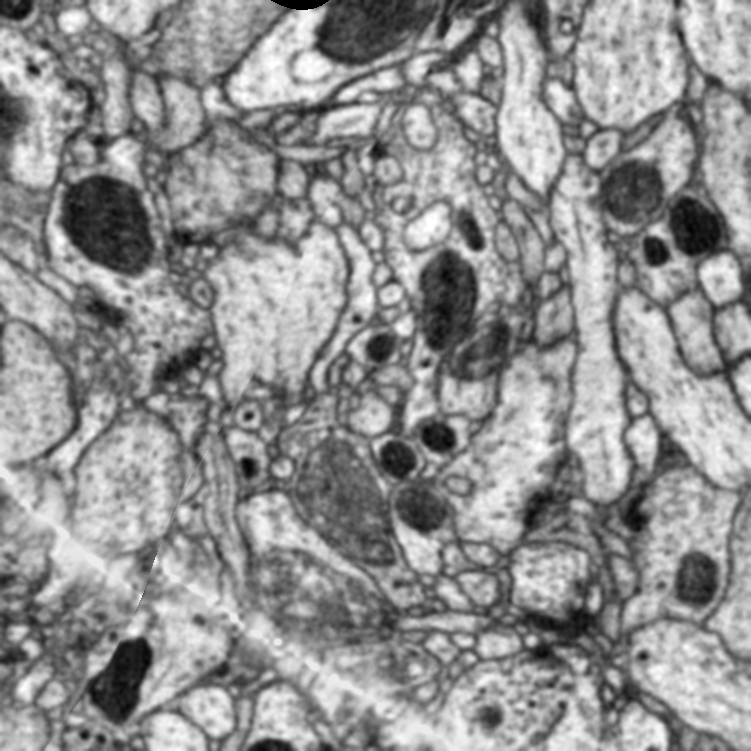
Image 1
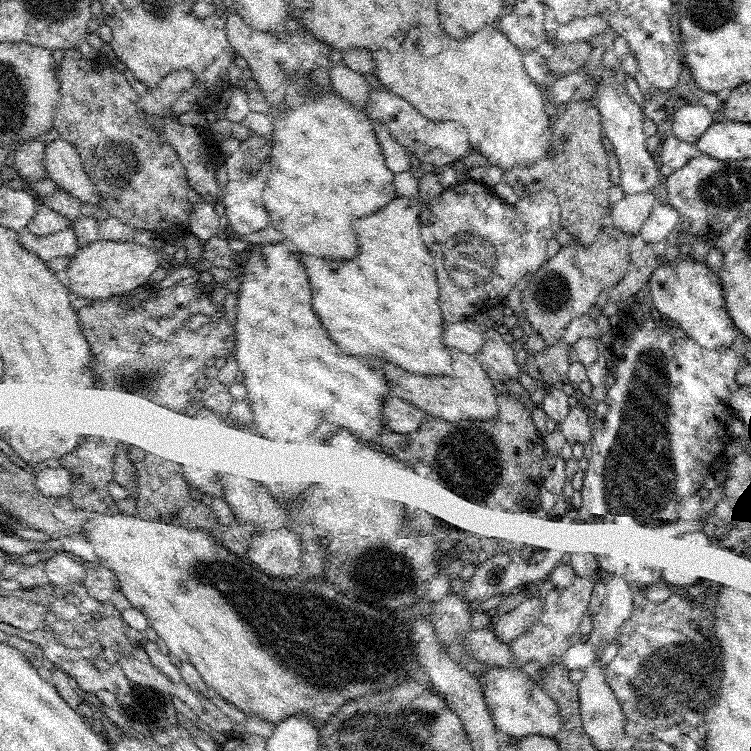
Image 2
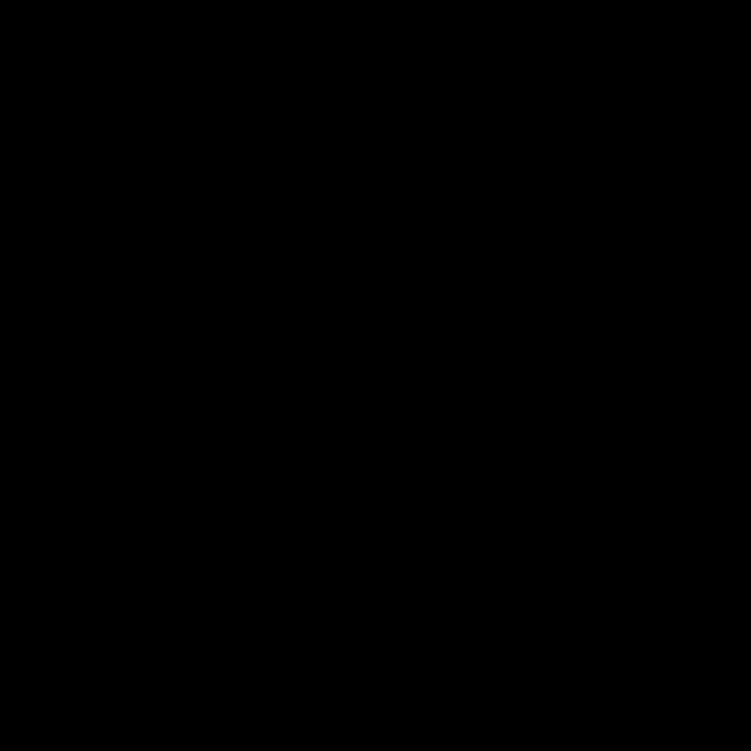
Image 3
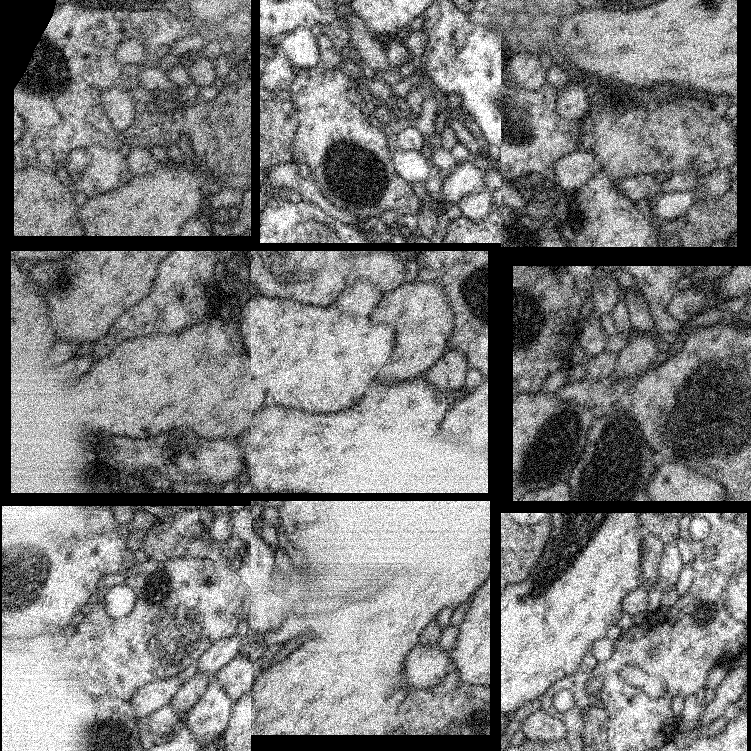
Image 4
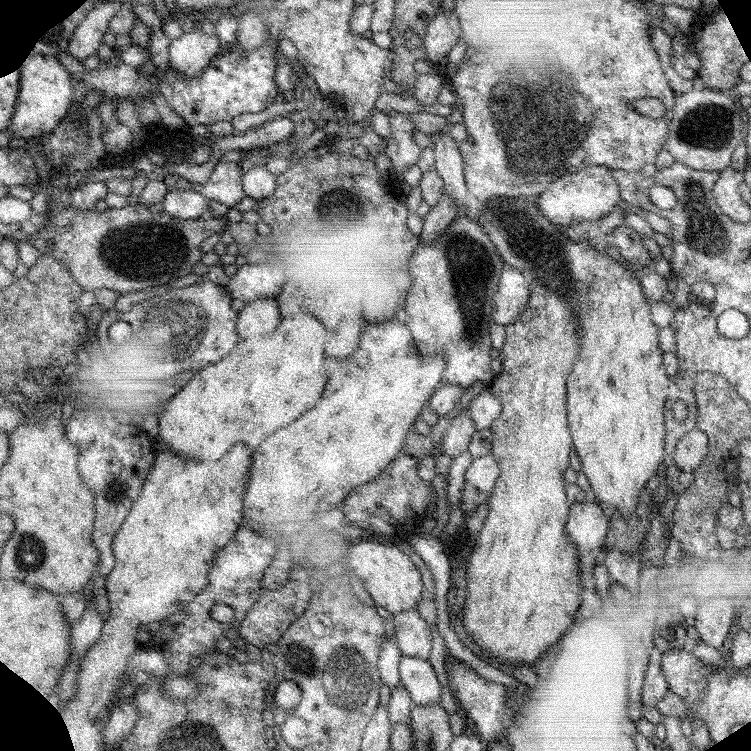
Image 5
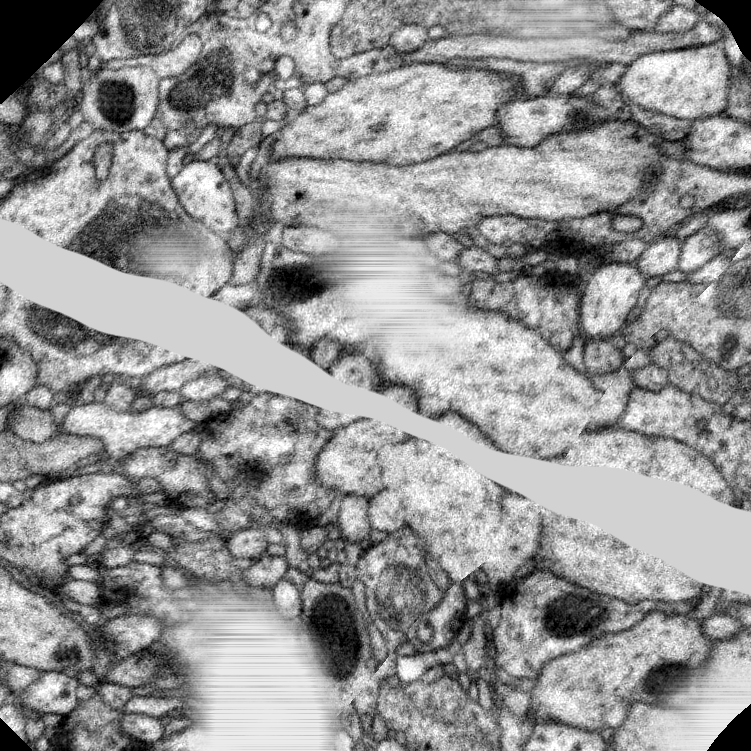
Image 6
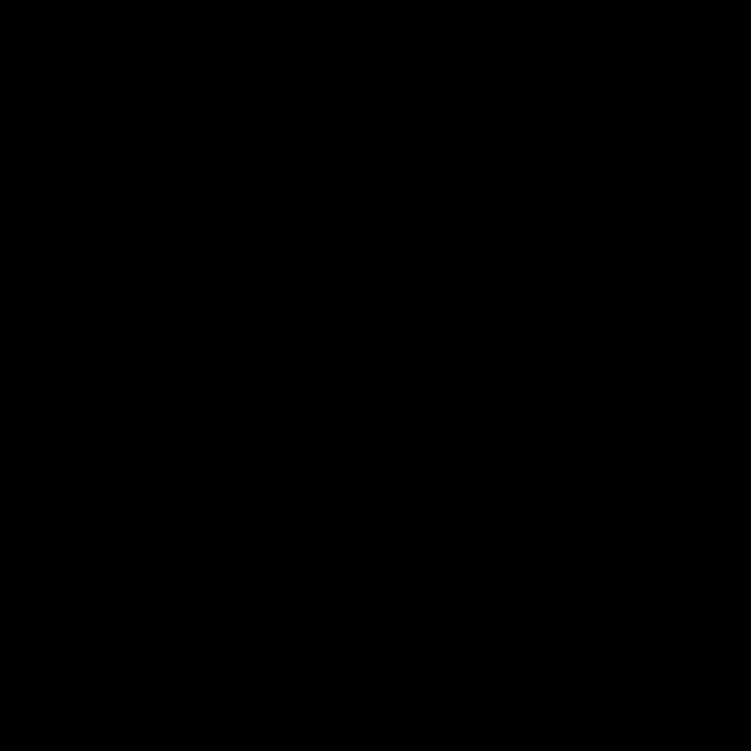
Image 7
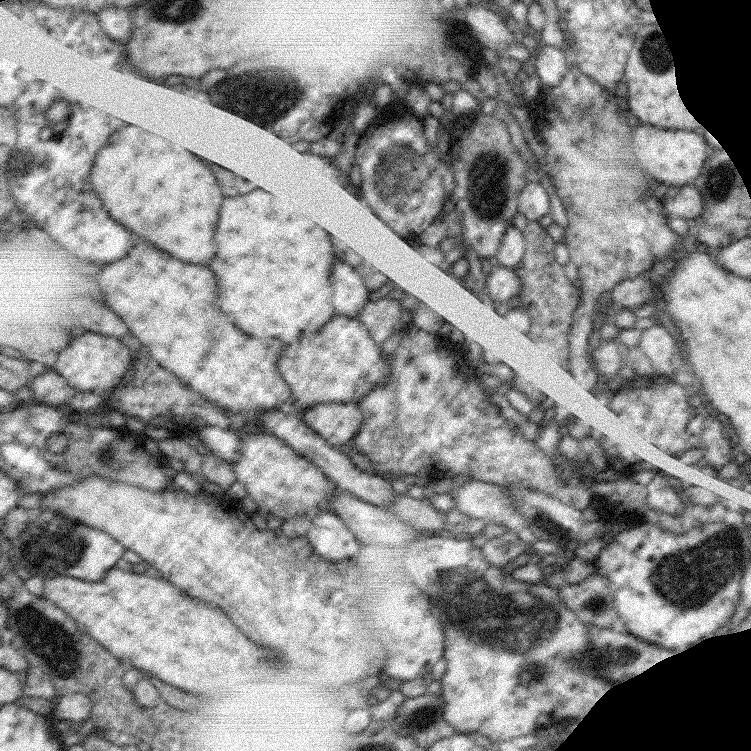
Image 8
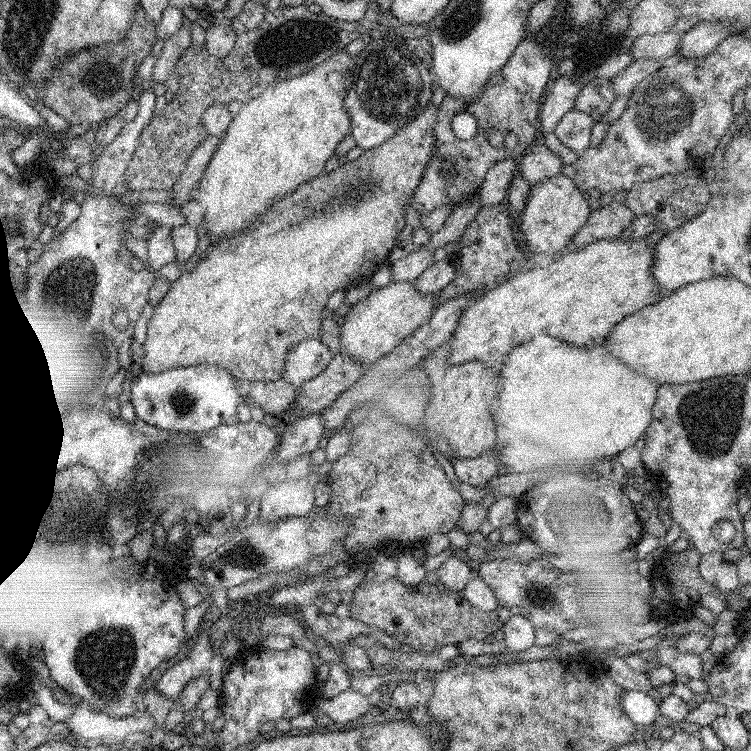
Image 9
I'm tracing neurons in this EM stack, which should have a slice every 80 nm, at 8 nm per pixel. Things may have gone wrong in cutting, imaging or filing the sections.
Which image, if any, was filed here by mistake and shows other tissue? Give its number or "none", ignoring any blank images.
1

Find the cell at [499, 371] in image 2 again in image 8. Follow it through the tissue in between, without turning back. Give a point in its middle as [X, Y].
[381, 317]

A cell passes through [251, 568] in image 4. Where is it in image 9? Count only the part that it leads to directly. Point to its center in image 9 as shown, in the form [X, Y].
[555, 211]

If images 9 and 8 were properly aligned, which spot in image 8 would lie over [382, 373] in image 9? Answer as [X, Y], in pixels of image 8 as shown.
[314, 454]

